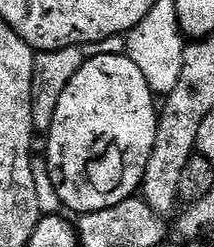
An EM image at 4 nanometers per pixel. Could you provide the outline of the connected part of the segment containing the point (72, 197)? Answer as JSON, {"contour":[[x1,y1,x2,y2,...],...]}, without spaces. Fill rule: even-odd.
{"contour":[[127,54,86,58,83,69,63,89,55,121,47,133,47,162,62,208,82,216,134,198,145,180,158,118,158,100]]}

